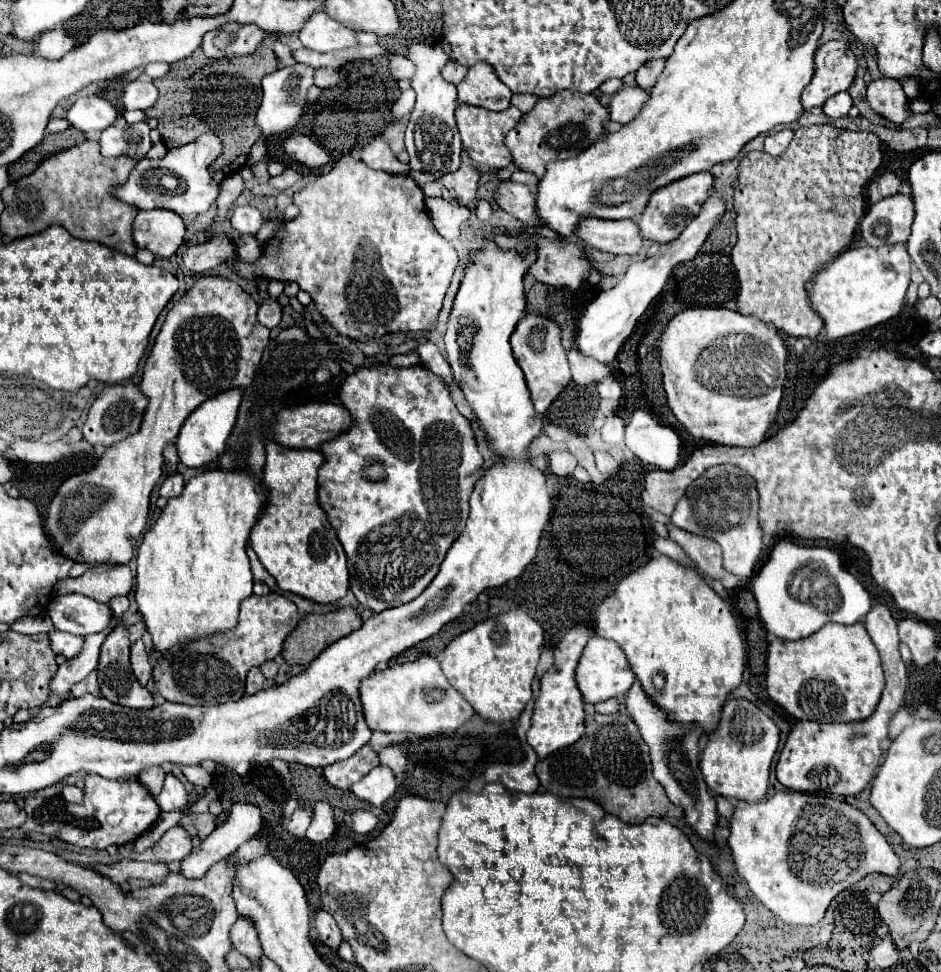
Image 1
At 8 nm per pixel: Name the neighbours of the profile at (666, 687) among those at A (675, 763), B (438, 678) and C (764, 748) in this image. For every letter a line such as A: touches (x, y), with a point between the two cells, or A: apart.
A: touches (665, 712)
B: apart
C: touches (720, 717)

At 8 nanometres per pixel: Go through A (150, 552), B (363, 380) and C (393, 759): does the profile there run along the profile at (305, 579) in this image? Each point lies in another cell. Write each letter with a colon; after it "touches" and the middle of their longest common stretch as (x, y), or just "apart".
A: touches (263, 510)
B: touches (328, 519)
C: apart

